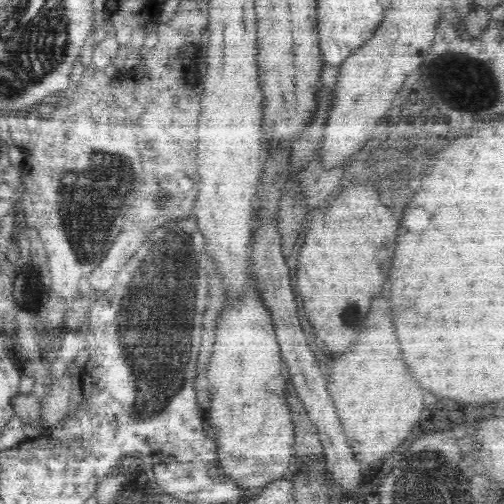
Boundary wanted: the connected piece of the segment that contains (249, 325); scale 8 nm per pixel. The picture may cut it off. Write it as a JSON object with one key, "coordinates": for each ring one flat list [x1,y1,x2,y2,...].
{"coordinates":[[253,287,246,292,246,297,232,307,225,306,219,316,216,342,212,360,209,360,205,386,210,392,212,424,222,430,219,446,218,469,228,477,242,484,244,489,253,491,262,488,267,482,285,478,292,469,293,459,290,450,294,444,292,424,288,404,284,402,283,388,287,377,281,352,274,337,274,327,268,311,262,307,260,297]]}

